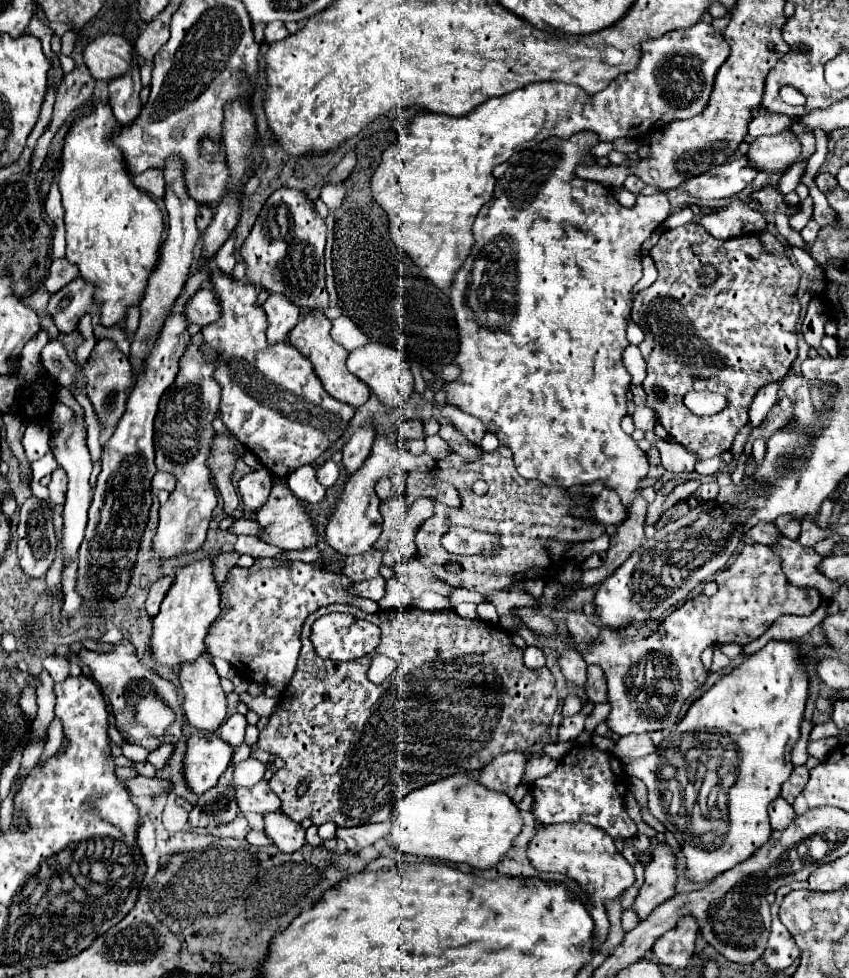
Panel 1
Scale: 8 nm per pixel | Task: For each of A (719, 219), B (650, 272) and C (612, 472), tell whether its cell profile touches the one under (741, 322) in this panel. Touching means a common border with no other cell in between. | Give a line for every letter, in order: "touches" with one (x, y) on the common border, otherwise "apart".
A: touches (722, 238)
B: touches (655, 278)
C: touches (631, 308)

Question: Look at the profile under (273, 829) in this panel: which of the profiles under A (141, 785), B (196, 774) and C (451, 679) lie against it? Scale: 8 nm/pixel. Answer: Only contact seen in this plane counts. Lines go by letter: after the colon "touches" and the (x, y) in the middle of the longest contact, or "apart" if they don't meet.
A: apart
B: apart
C: touches (289, 816)

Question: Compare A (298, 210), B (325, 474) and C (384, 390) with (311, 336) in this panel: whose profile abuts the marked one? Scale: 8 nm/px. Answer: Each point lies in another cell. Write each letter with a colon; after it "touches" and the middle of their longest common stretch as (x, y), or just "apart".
A: touches (312, 308)
B: apart
C: touches (356, 375)

